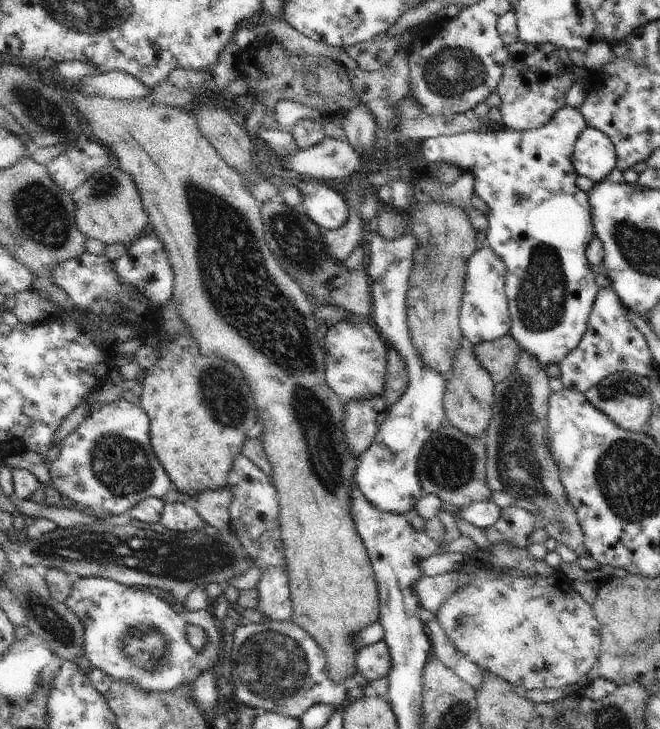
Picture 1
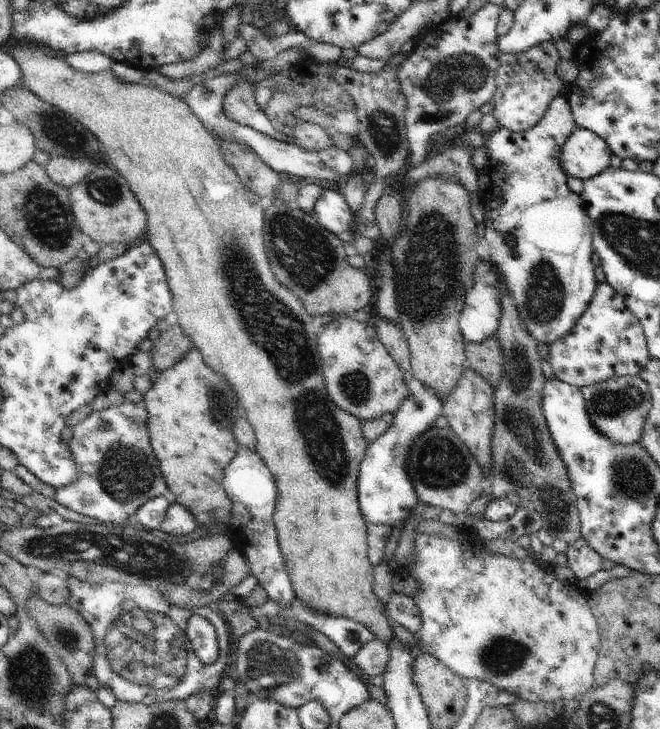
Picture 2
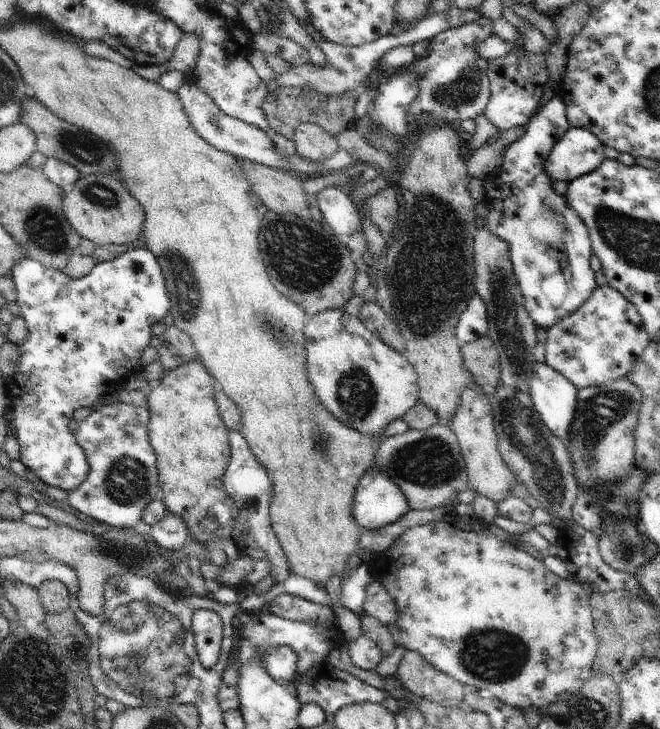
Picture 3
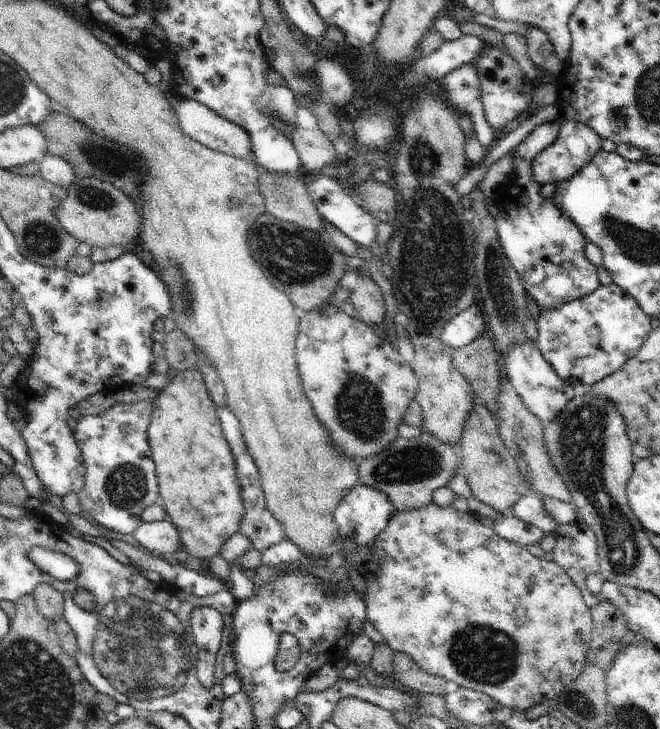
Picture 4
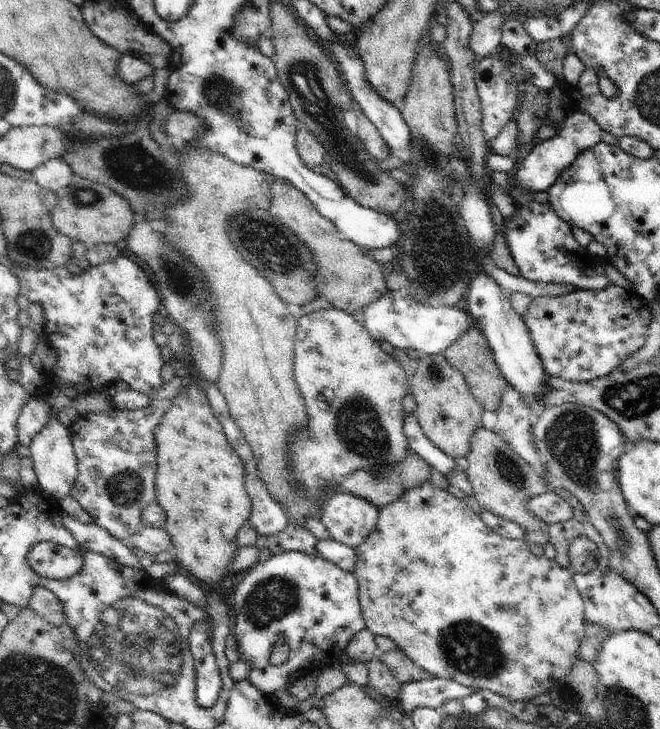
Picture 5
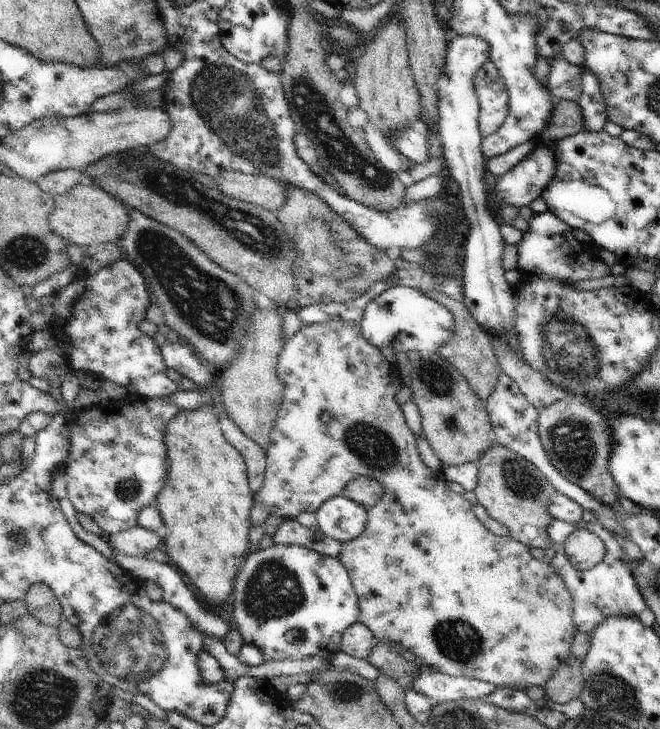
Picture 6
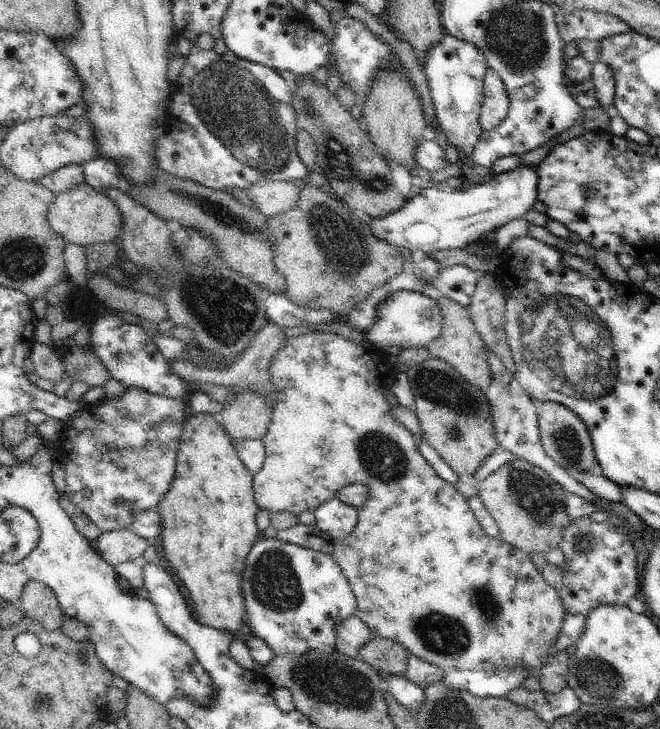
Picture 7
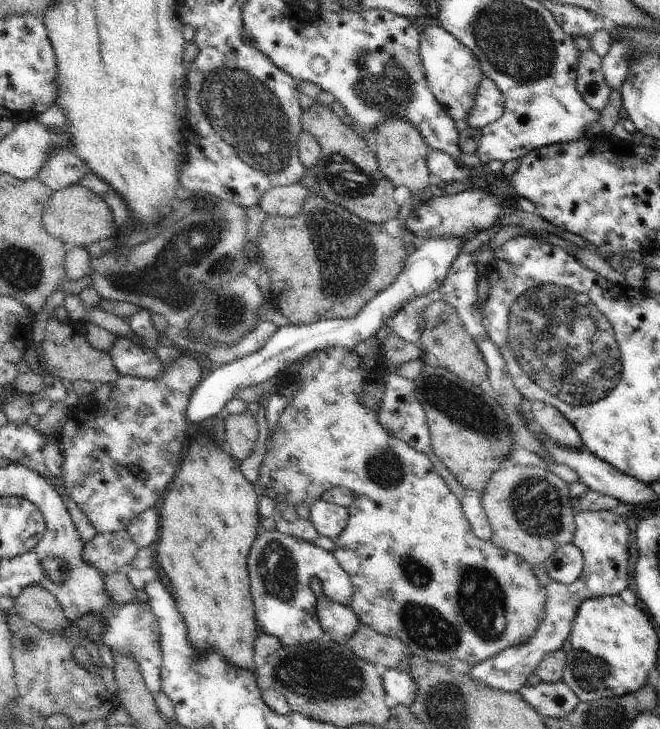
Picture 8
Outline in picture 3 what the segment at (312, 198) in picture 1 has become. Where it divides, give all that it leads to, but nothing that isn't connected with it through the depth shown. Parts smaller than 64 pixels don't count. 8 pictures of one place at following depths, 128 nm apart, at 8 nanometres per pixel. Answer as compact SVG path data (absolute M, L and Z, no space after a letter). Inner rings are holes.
M329 186L318 193L317 204L324 217L324 224L334 234L351 238L361 236L362 213L359 213L346 190Z

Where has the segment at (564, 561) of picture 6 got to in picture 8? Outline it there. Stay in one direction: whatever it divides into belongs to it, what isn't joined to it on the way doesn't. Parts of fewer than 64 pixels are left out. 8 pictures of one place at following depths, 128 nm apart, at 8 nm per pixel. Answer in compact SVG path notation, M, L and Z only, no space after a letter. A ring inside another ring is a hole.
M611 510L590 512L575 512L576 532L572 544L582 552L584 564L580 576L572 584L565 585L556 580L551 580L545 588L548 592L546 600L546 615L542 620L540 630L536 636L532 636L528 642L520 646L512 646L502 650L496 658L488 658L480 664L474 665L472 670L466 674L476 684L504 690L504 692L518 693L526 684L528 677L536 672L540 661L556 650L564 650L567 647L570 634L572 634L572 620L584 600L591 598L602 598L603 596L620 596L621 592L628 588L627 560L629 556L628 535L626 522L622 516L618 516Z

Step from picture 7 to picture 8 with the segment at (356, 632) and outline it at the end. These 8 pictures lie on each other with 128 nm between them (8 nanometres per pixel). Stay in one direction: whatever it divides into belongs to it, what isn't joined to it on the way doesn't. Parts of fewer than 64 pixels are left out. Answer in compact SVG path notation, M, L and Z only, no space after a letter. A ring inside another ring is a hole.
M321 592L318 593L316 602L316 616L324 633L340 644L346 644L361 623L352 607L336 604L324 598Z

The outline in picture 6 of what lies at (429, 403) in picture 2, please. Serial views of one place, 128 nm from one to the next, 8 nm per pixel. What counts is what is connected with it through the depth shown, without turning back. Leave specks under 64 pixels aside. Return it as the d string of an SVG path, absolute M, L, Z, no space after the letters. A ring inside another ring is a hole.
M337 495L316 511L319 529L340 543L356 539L367 528L367 508Z

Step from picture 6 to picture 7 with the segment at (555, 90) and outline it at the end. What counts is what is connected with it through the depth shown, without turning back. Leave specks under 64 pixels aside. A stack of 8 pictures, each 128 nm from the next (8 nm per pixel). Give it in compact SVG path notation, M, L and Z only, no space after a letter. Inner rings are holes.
M575 56L566 64L564 84L568 92L576 100L576 104L585 109L597 108L598 98L594 92L592 80L592 62L584 60L584 56Z

